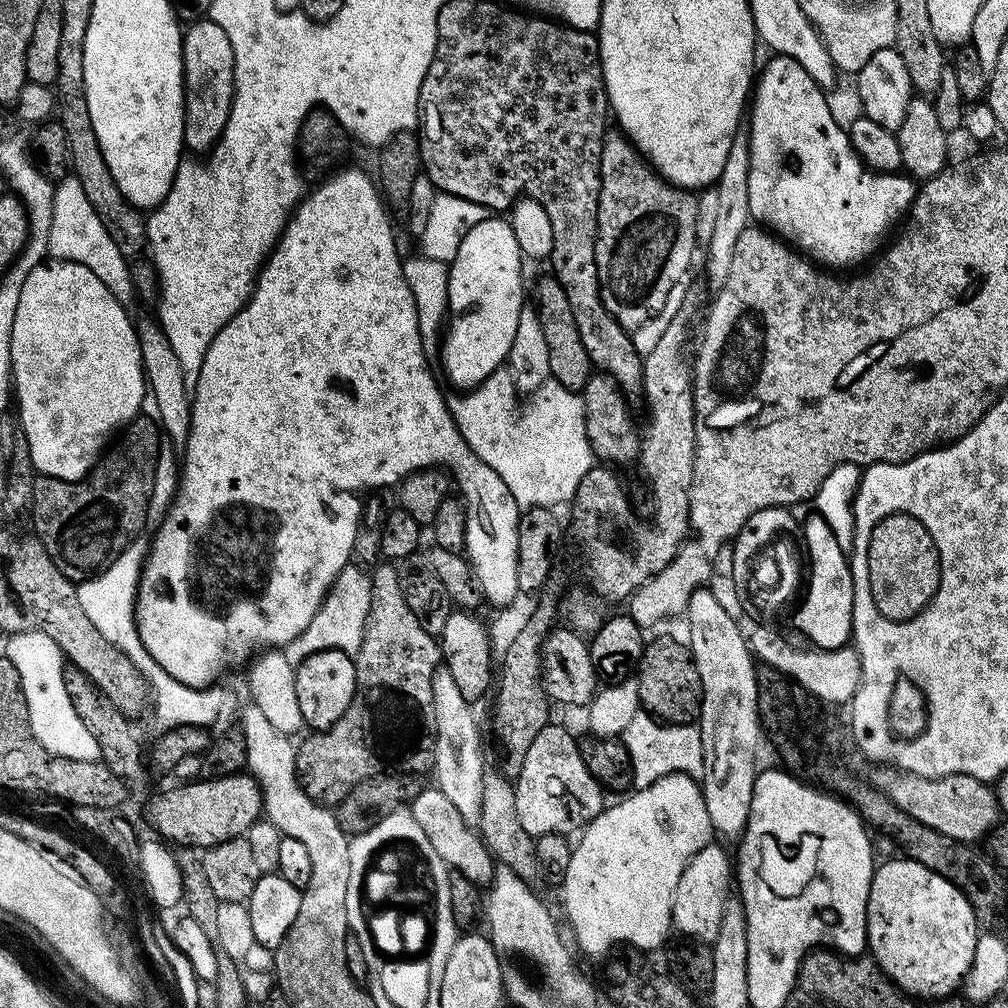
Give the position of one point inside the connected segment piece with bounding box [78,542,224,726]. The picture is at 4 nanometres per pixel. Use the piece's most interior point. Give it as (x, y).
(108, 599)

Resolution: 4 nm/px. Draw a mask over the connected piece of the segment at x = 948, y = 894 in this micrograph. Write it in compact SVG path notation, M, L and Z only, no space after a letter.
M907 858L899 859L875 865L866 906L867 951L904 995L924 1002L943 1000L951 997L955 993L952 991L955 988L957 991L963 985L964 976L970 970L970 962L974 962L978 917L968 899L949 880L926 870L926 866L918 862Z

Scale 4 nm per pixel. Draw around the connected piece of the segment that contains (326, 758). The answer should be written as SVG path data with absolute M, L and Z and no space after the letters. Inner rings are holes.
M380 562L371 569L370 614L366 618L362 646L354 654L356 662L356 693L342 718L324 732L313 731L296 748L296 773L300 785L310 794L312 800L325 806L335 806L364 780L379 777L385 773L399 774L414 772L424 774L433 767L436 758L436 726L434 695L431 679L441 667L442 657L437 637L422 630L414 610L406 606L402 594L400 572L392 562Z

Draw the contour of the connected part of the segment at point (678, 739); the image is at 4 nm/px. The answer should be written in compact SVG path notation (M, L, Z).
M641 710L622 734L624 748L632 759L632 782L636 788L649 788L658 778L684 772L693 778L703 777L704 751L702 734L695 723L666 724Z

